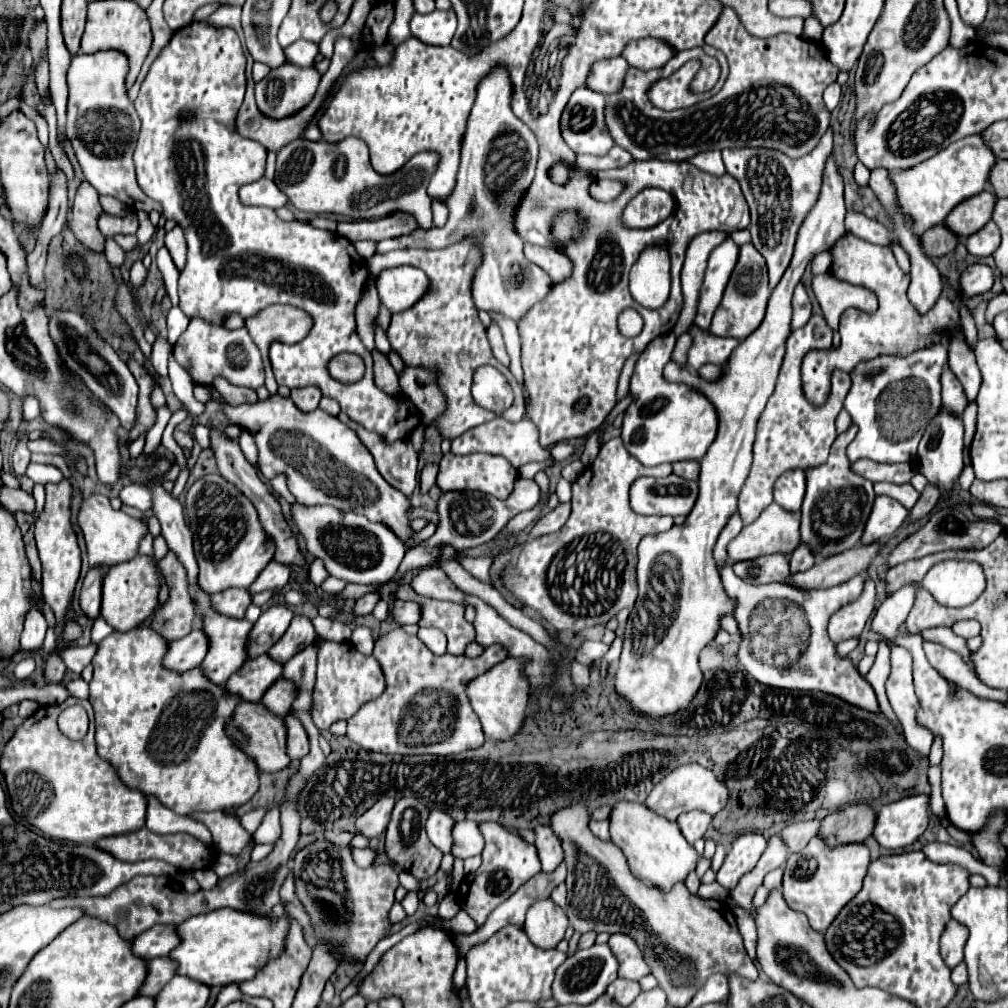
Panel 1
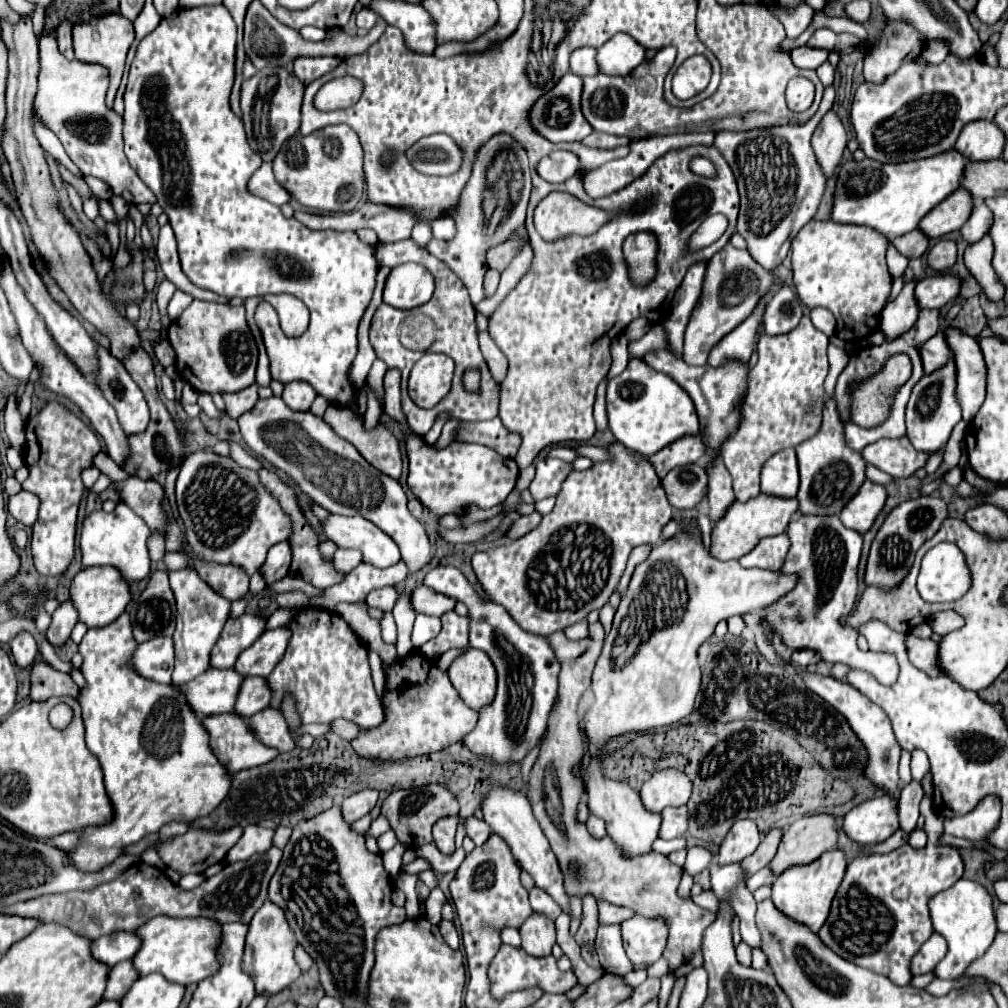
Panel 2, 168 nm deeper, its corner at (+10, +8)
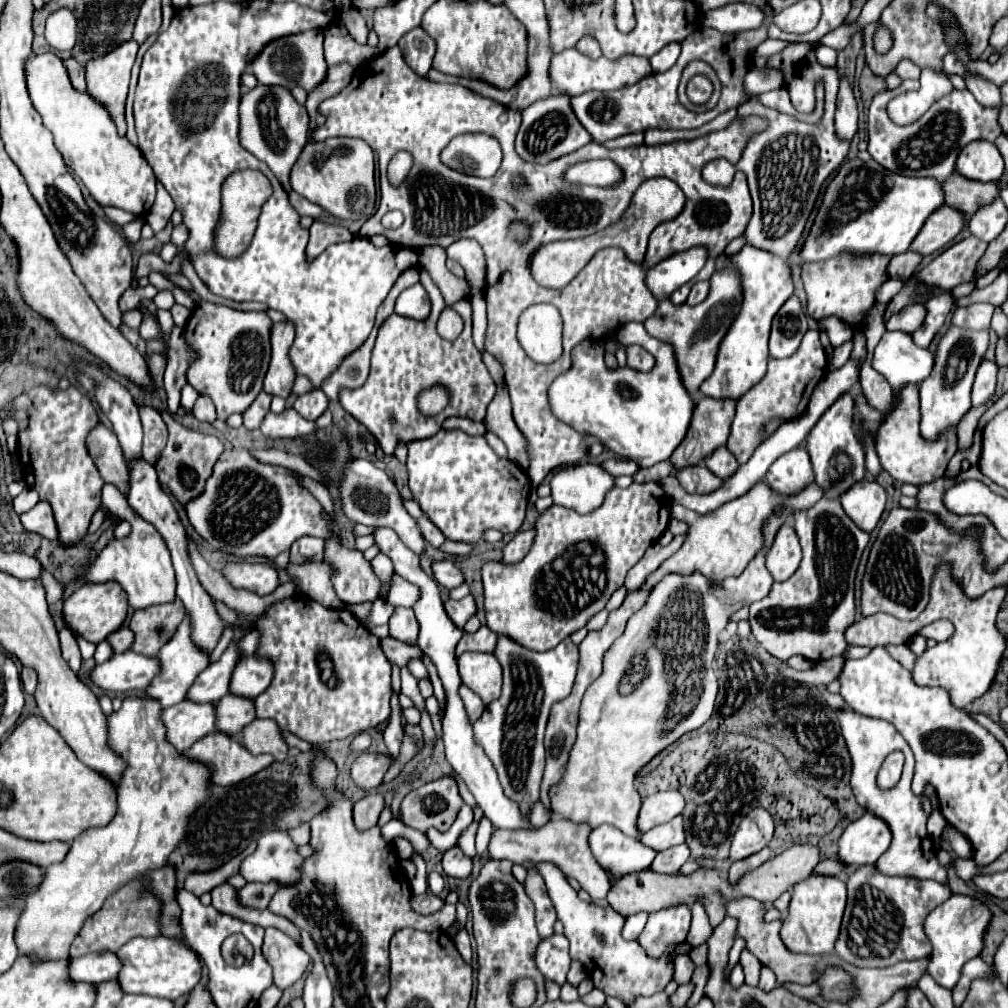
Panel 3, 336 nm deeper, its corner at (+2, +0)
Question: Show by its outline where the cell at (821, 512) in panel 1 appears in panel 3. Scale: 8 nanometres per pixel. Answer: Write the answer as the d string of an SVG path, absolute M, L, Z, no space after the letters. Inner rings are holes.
M849 393L841 395L817 421L807 439L807 451L811 457L815 483L821 485L825 499L839 499L857 481L865 479L865 451L851 429L853 421L853 397Z

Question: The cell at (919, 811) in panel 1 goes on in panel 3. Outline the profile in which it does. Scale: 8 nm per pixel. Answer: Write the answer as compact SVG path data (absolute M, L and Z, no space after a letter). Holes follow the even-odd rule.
M865 813L857 821L849 823L839 839L839 859L853 871L861 865L875 863L891 843L891 829L875 813Z

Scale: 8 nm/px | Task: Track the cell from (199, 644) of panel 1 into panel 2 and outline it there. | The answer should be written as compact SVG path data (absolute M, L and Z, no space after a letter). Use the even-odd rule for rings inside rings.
M155 637L153 641L137 645L129 665L145 679L169 685L173 671L173 641L169 637Z

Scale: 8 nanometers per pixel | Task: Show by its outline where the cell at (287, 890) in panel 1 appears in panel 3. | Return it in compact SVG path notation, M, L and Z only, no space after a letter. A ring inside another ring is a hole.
M275 927L265 929L263 955L273 967L273 979L281 991L299 981L311 963L311 957L295 945L289 935Z

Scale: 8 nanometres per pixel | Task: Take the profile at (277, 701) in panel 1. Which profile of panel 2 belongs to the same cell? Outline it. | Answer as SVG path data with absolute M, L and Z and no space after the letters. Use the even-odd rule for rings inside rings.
M245 677L245 681L241 683L233 713L237 713L239 717L247 719L253 713L259 713L261 709L269 707L269 687L265 685L265 679L261 677Z

